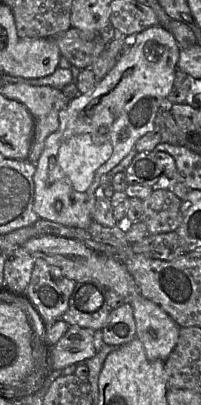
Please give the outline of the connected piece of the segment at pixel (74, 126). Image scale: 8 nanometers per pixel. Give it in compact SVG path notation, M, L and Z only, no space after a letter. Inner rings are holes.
M164 26L149 27L133 37L129 50L121 55L111 71L87 93L69 101L59 113L59 128L45 141L33 176L34 211L41 218L65 226L88 228L93 208L103 195L107 174L134 148L143 135L155 129L155 118L174 89L180 47Z

